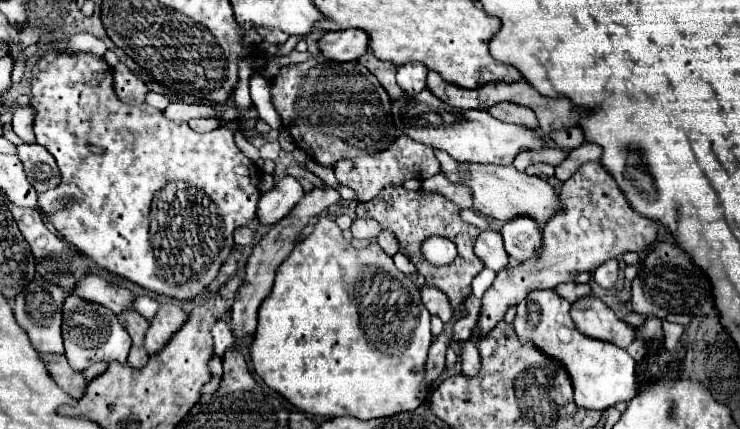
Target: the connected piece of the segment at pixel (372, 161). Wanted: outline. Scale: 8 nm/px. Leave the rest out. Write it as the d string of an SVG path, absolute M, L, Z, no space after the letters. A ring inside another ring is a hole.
M402 135L388 149L384 149L380 153L362 155L356 159L340 159L334 165L334 173L342 185L356 191L354 199L358 203L366 203L372 197L376 197L376 193L380 193L380 189L384 189L384 185L402 185L408 179L422 179L424 181L424 179L440 173L440 163L438 163L432 147L418 145L418 141L412 141L410 137Z

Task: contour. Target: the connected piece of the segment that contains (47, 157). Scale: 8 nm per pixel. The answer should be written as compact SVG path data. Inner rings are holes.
M22 143L18 147L18 157L24 163L24 171L26 171L28 181L32 183L32 187L38 193L48 191L50 187L52 189L58 187L58 183L60 183L58 165L56 165L54 157L42 145L38 145L38 143L32 143L32 145Z

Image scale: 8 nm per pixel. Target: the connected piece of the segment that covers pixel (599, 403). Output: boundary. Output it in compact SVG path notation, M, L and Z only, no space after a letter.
M552 289L530 293L518 305L518 313L512 325L522 343L532 343L538 351L564 365L572 381L574 401L578 407L604 411L618 401L630 401L636 397L636 361L628 355L626 349L582 335L570 317L570 303L558 297Z

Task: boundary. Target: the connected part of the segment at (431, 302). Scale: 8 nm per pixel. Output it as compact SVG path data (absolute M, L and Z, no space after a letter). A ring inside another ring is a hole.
M424 285L420 289L422 293L422 301L424 301L424 307L432 313L432 315L438 315L444 323L448 323L454 315L454 309L448 301L448 297L438 289L438 287L430 287L430 285Z

